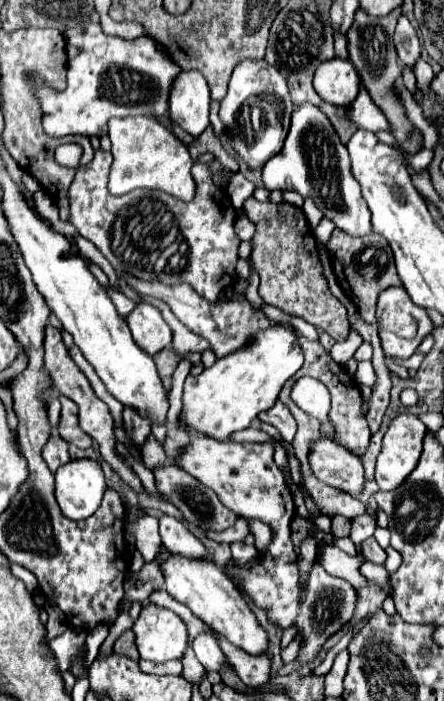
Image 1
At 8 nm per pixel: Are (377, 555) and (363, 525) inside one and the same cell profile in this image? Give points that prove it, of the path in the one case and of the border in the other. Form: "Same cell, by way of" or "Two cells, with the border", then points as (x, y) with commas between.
Two cells, with the border (366, 560), (362, 548), (362, 543), (365, 540), (367, 540), (367, 538), (372, 537)

